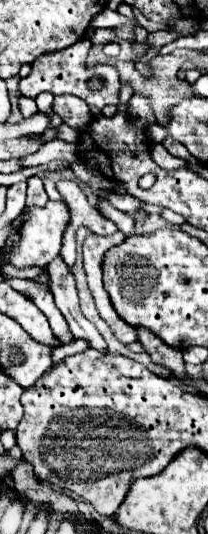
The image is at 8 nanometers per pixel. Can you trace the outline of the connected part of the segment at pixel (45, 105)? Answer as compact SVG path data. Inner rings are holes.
M40 93L40 95L38 95L38 99L36 99L36 105L39 112L43 112L48 116L54 114L52 111L53 101L54 97L52 97L50 93ZM48 112L51 112L51 114Z

